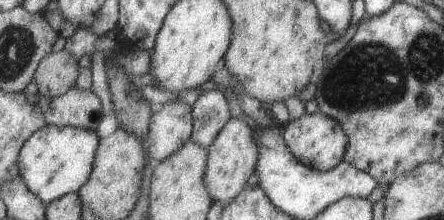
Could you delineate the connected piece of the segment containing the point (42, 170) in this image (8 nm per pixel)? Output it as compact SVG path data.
M45 124L33 132L19 150L17 165L23 185L43 203L75 193L89 177L99 137L91 130Z

